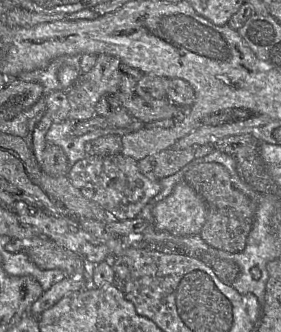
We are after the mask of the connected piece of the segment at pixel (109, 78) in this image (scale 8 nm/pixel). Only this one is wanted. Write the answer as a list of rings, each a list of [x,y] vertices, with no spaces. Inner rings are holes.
[[[97,55],[93,68],[80,74],[66,91],[70,107],[68,119],[79,122],[94,117],[99,99],[119,91],[120,63],[120,59],[115,56]]]

